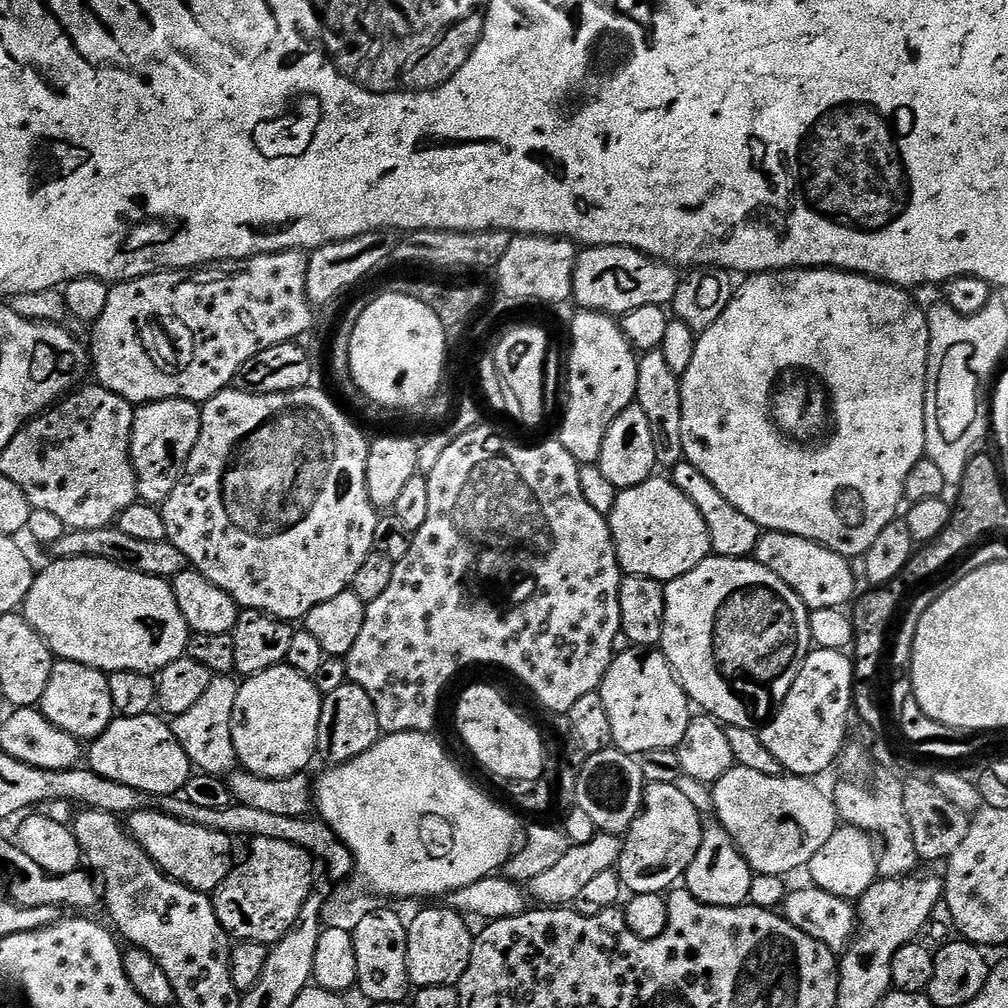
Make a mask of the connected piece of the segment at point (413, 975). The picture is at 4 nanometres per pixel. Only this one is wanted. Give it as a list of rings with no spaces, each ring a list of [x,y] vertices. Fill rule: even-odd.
[[[447,906],[424,908],[413,920],[407,921],[406,966],[409,981],[417,989],[459,985],[462,974],[466,974],[466,966],[470,966],[474,939],[473,929],[468,929],[467,923],[461,913]]]

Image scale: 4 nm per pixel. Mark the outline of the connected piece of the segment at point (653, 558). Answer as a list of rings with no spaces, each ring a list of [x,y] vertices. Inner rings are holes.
[[[660,474],[633,488],[617,491],[614,510],[607,518],[616,547],[616,560],[624,576],[645,576],[661,582],[676,580],[694,570],[694,566],[698,566],[712,552],[710,534],[706,530],[706,522],[702,522],[702,514],[698,514],[694,502],[690,502],[690,498],[686,498],[686,494],[682,494],[671,479],[664,477],[663,480]]]

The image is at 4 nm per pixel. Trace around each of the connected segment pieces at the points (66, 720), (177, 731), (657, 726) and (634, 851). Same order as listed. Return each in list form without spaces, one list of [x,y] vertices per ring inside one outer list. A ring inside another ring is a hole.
[[[57,659],[53,663],[50,682],[46,682],[46,694],[42,694],[38,707],[46,719],[58,726],[58,730],[66,730],[66,734],[81,742],[95,740],[114,719],[108,676],[82,662]]]
[[[213,676],[206,694],[202,694],[202,699],[191,710],[186,710],[186,714],[178,714],[171,721],[174,738],[178,738],[182,750],[186,750],[186,758],[190,758],[193,769],[199,770],[205,776],[224,778],[237,771],[232,719],[239,689],[240,684],[232,676]]]
[[[635,646],[613,659],[598,689],[610,718],[612,743],[638,757],[646,750],[680,747],[690,719],[690,701],[663,651]]]
[[[649,784],[645,787],[644,806],[635,822],[628,827],[620,849],[620,882],[627,891],[629,888],[629,893],[667,893],[667,888],[675,880],[679,881],[687,872],[690,862],[694,862],[694,854],[698,854],[698,846],[702,846],[706,824],[705,821],[700,821],[700,812],[696,809],[695,802],[682,789],[680,784]]]

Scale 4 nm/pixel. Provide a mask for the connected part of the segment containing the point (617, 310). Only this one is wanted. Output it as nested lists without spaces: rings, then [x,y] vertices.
[[[598,244],[585,247],[579,253],[572,279],[572,300],[577,304],[577,309],[585,312],[602,312],[606,316],[619,318],[630,310],[638,310],[638,306],[664,308],[671,305],[681,279],[681,273],[673,265],[656,260],[636,248],[628,248],[624,244]]]

